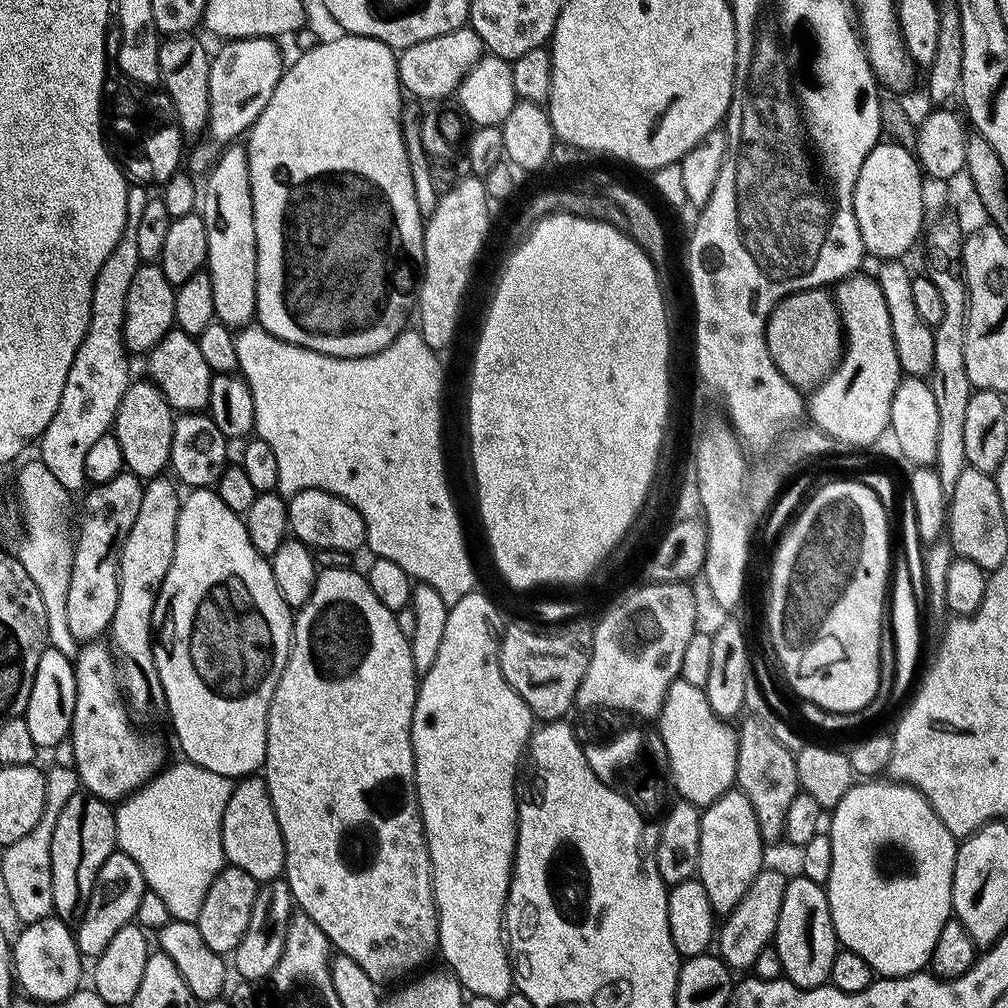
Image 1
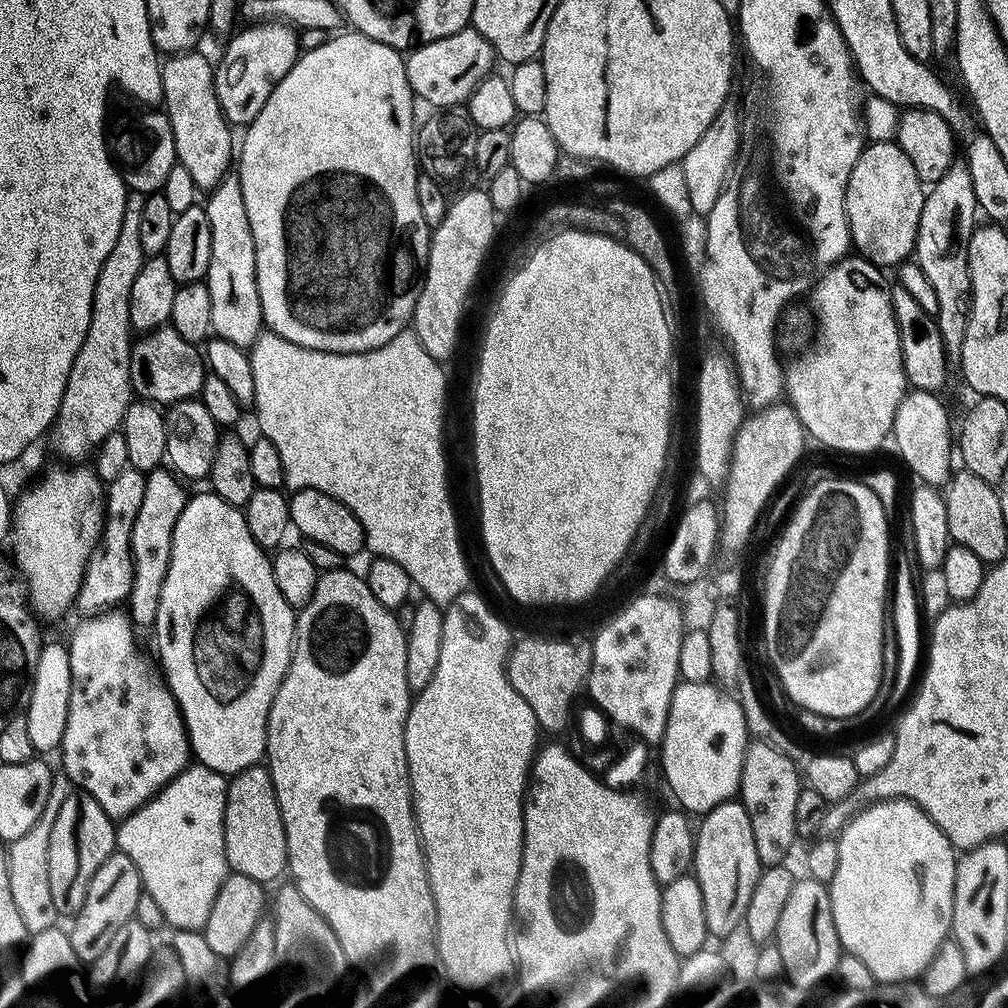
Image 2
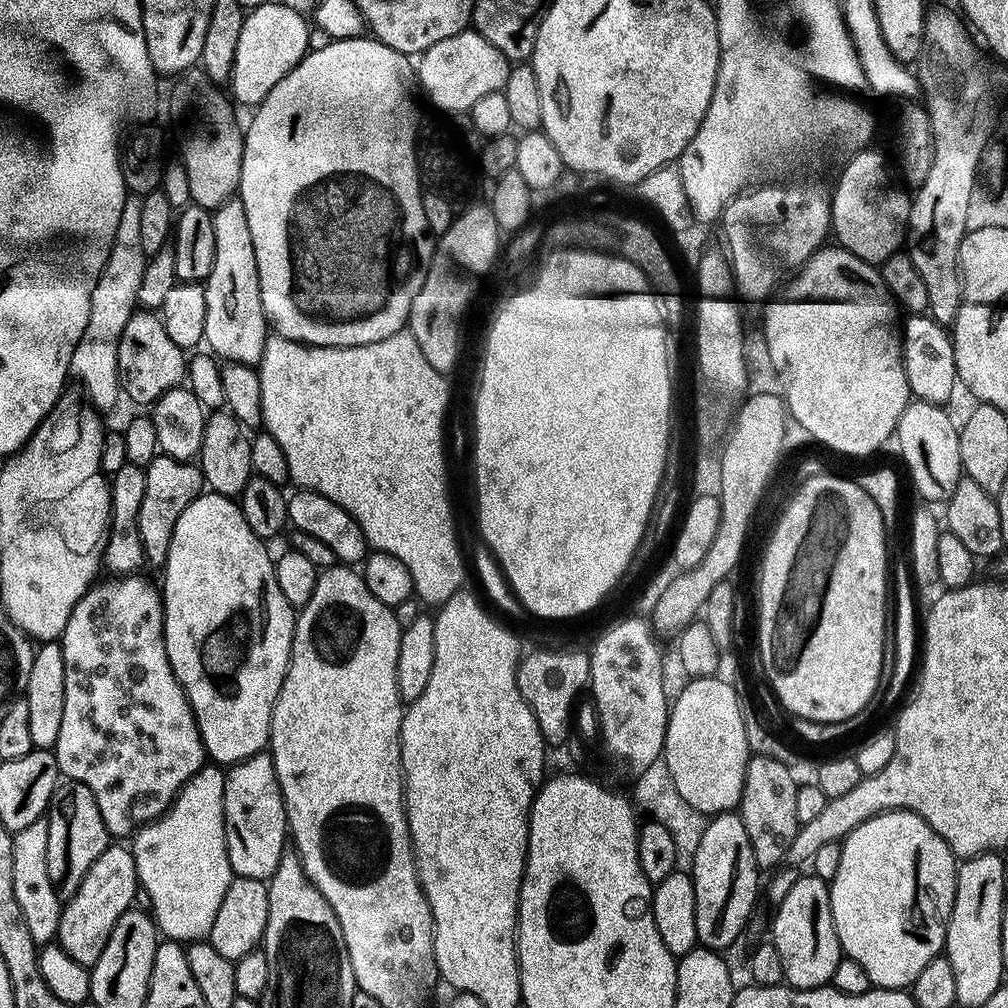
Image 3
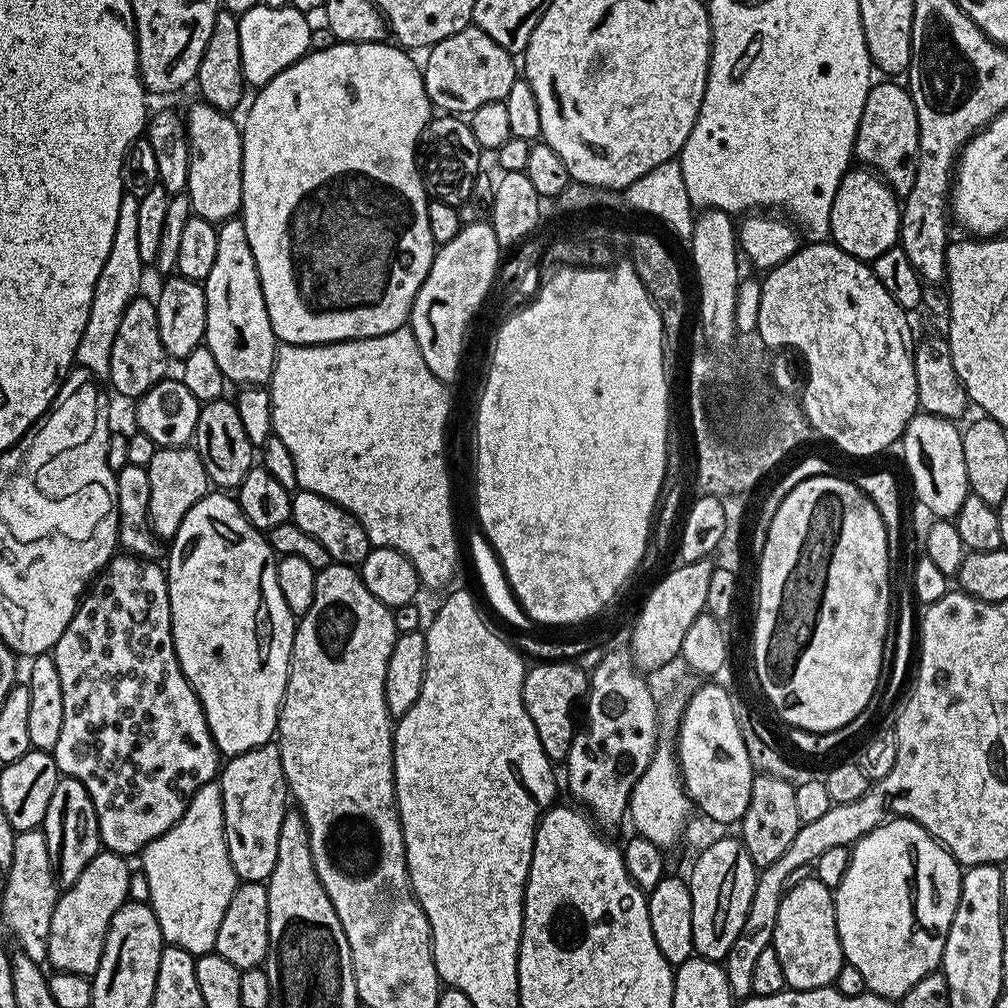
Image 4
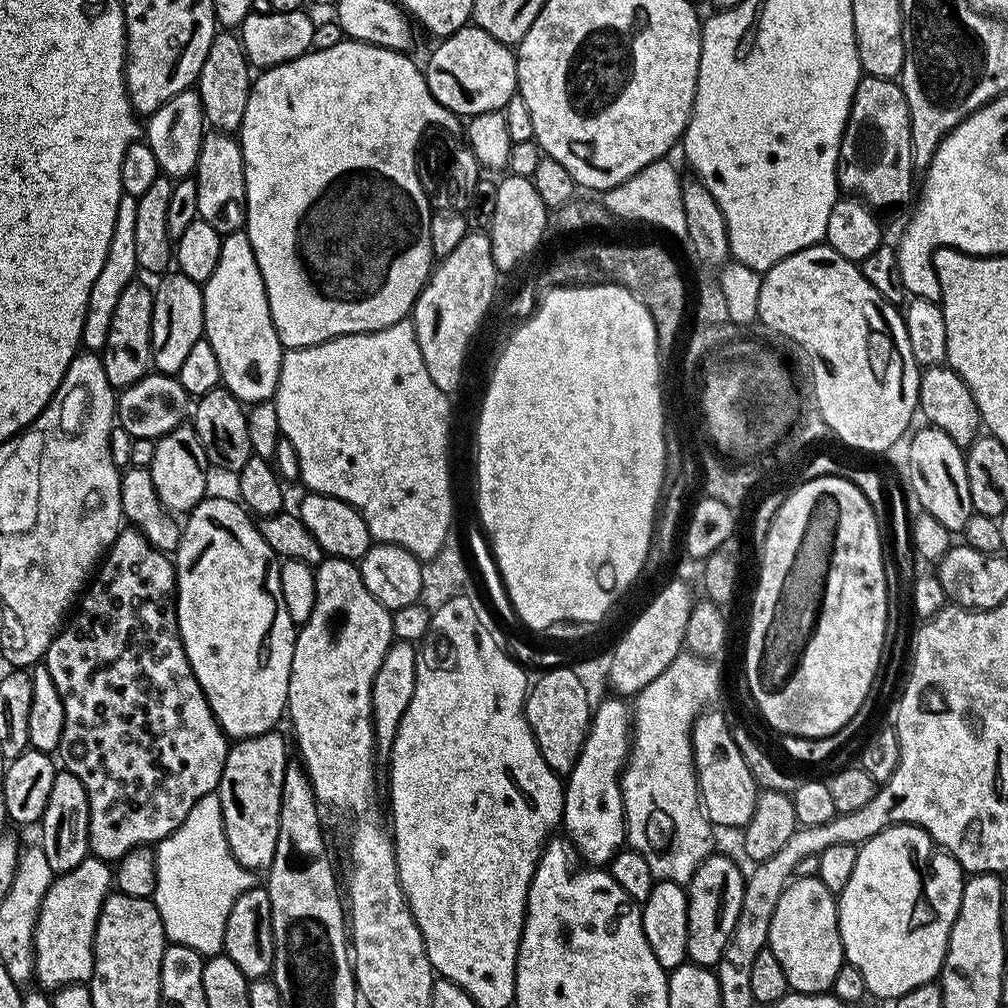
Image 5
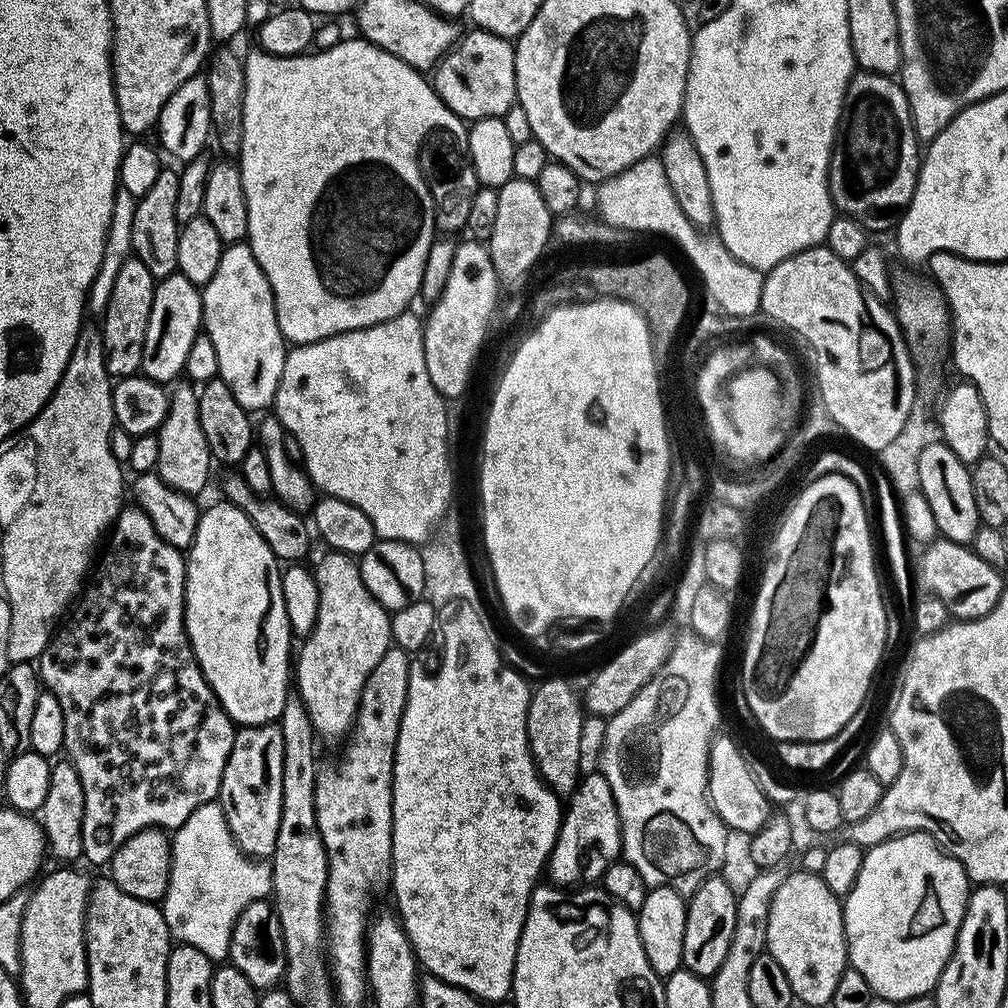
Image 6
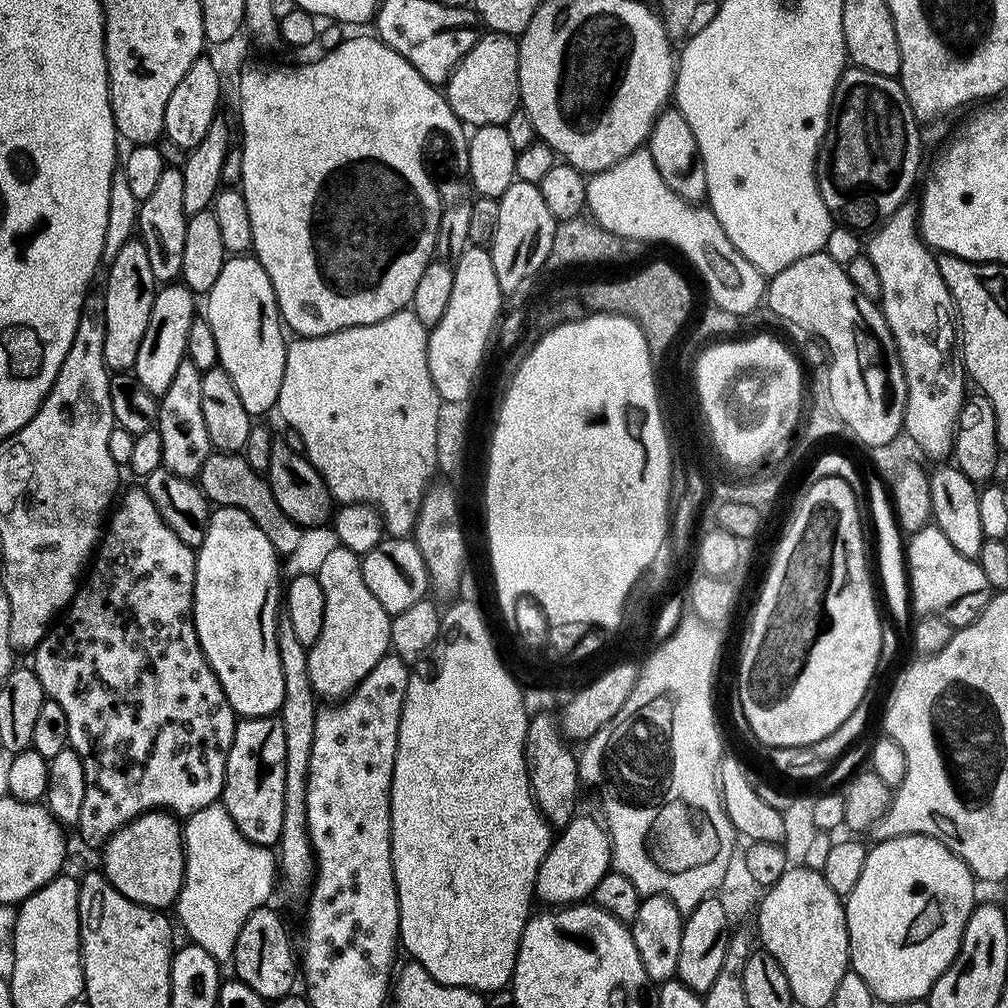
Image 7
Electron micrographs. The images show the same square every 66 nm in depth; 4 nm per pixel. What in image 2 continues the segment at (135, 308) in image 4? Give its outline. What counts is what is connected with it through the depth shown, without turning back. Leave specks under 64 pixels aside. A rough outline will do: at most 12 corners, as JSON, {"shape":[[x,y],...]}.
{"shape":[[171,326],[133,343],[132,391],[171,406],[199,397],[201,349]]}

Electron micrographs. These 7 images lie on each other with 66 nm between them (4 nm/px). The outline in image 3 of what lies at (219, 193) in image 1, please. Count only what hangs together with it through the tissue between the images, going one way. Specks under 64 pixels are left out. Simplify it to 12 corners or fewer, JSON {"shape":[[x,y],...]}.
{"shape":[[233,198],[212,212],[204,340],[259,365],[270,335],[250,222]]}

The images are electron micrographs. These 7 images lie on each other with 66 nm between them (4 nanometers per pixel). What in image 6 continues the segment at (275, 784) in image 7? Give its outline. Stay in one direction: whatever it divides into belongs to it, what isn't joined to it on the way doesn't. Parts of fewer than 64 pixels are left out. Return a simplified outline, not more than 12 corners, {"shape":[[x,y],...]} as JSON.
{"shape":[[279,723],[241,727],[218,802],[247,856],[282,818]]}

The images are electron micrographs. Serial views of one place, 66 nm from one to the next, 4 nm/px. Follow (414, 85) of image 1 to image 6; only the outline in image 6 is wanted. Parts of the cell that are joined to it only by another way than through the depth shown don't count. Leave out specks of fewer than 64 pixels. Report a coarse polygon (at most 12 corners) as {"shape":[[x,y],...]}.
{"shape":[[465,31],[430,83],[465,122],[504,117],[516,49]]}

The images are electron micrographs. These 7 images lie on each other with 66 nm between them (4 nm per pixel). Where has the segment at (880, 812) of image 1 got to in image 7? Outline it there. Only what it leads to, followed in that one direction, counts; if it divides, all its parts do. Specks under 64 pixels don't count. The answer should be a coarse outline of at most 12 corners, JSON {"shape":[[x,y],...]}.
{"shape":[[942,842],[873,843],[846,896],[850,968],[923,1000],[978,881]]}

